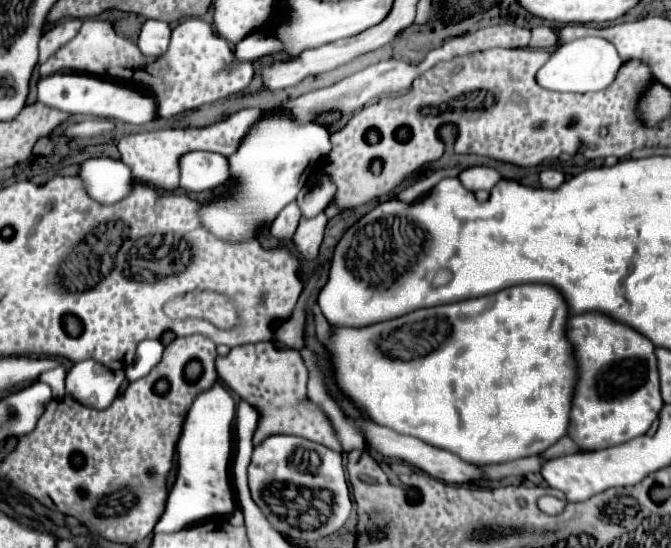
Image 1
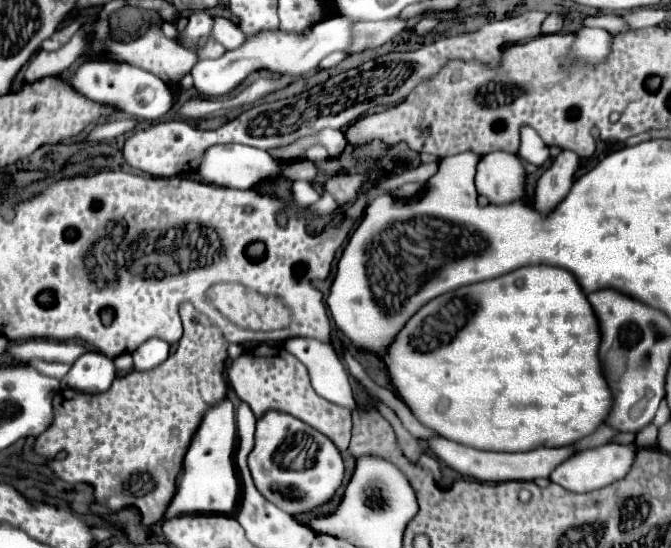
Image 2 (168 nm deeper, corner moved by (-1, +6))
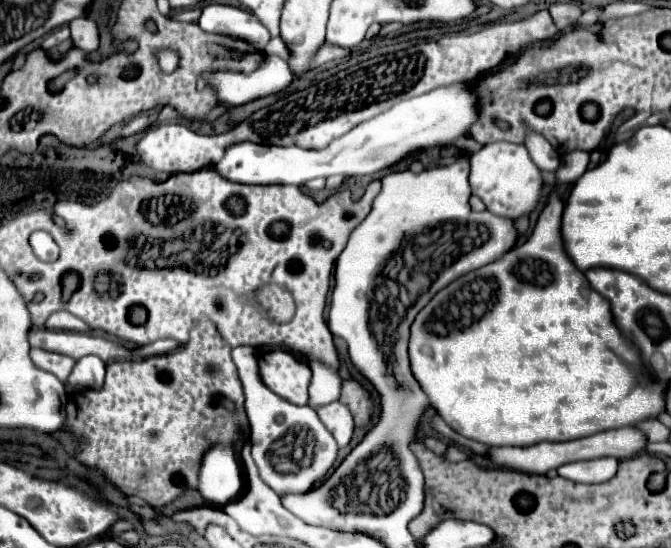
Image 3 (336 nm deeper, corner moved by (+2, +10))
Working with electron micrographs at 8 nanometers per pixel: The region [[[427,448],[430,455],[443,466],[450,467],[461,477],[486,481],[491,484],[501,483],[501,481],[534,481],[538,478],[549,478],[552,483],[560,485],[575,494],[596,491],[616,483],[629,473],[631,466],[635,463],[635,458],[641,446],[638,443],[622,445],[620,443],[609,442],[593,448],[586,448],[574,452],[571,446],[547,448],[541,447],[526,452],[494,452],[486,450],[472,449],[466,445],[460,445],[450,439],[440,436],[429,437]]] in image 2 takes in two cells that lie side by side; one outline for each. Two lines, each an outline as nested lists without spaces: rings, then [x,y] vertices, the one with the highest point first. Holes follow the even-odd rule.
[[[440,436],[429,437],[426,441],[427,448],[431,452],[430,455],[436,457],[436,460],[441,462],[443,466],[450,467],[463,478],[468,477],[491,484],[501,483],[501,481],[534,481],[540,477],[549,478],[556,465],[560,465],[562,461],[574,454],[571,446],[558,448],[541,447],[526,452],[502,453],[472,449],[472,447],[460,445],[460,443]]]
[[[609,442],[593,448],[586,448],[574,452],[571,457],[555,466],[555,470],[549,475],[552,483],[560,485],[575,494],[596,491],[616,483],[629,473],[631,466],[635,463],[635,458],[641,446],[638,443],[622,445],[620,443]]]

